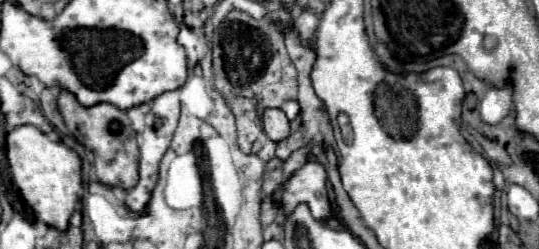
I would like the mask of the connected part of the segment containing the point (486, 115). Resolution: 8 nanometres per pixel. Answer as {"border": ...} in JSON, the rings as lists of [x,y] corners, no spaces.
{"border":[[[491,86],[485,98],[481,100],[479,116],[481,116],[481,122],[495,126],[509,114],[509,110],[511,110],[511,90]]]}

